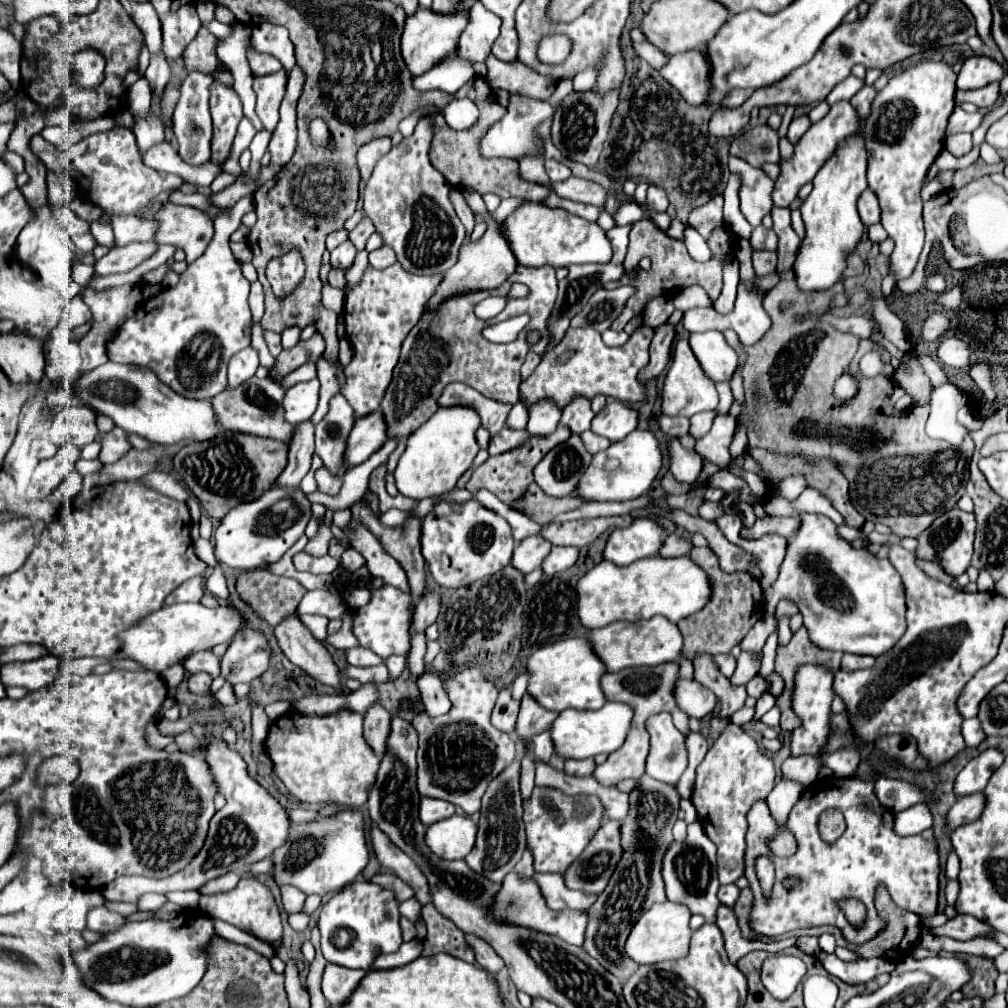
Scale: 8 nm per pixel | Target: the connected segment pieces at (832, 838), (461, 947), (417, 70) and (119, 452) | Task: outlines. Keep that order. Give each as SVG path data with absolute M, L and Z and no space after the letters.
M830 808L830 810L820 814L818 832L820 832L820 838L824 842L836 842L842 836L844 828L846 828L846 822L844 822L844 816L840 810Z
M426 904L422 908L422 916L428 924L428 936L424 938L422 956L432 956L438 952L450 952L466 962L474 962L474 952L468 946L464 932L448 918L444 918L434 904Z
M418 10L416 14L406 18L406 28L402 34L402 56L414 76L420 76L428 70L432 70L440 58L446 58L456 50L456 42L460 40L460 34L464 32L464 26L468 26L468 10L456 10L452 14L436 14L434 10Z
M114 426L110 432L102 434L100 444L102 444L102 452L100 452L98 460L102 464L112 464L112 462L120 460L124 454L128 454L132 450L128 434L118 426Z

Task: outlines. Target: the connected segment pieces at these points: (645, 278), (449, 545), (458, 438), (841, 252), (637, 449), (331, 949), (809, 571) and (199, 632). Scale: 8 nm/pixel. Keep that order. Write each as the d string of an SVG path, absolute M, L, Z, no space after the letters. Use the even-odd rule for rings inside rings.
M646 218L634 222L634 224L632 224L632 230L630 230L628 254L626 254L626 260L624 260L624 276L622 276L618 282L604 284L606 289L624 286L624 284L636 288L636 294L626 302L626 306L624 306L620 318L616 318L616 322L612 324L612 330L620 332L620 330L626 326L626 322L628 322L630 318L634 318L636 314L642 312L642 308L644 308L644 304L646 304L648 300L652 300L652 298L656 298L656 296L660 296L660 294L668 294L668 296L670 296L670 294L672 294L674 290L678 290L680 286L700 284L700 286L708 292L708 296L710 296L712 300L716 300L718 294L720 294L720 290L722 290L722 266L720 266L720 260L722 260L722 256L726 256L726 254L730 252L732 242L734 242L734 234L732 234L730 228L726 228L726 230L724 230L722 226L716 228L716 230L712 232L710 240L708 240L708 246L712 248L712 252L714 252L716 258L712 258L712 260L706 262L706 264L700 264L700 262L696 262L696 260L690 258L690 254L688 254L688 250L686 250L686 246L684 246L682 242L678 242L678 240L666 236L666 232L662 232L654 222L650 222L650 220L646 220ZM644 256L648 256L648 258L652 260L652 268L650 268L650 270L642 270L642 268L638 266L638 262L640 262Z
M476 498L462 504L438 502L422 520L420 544L428 570L442 588L460 588L484 576L492 576L510 564L514 552L510 524L494 510L482 506Z
M470 406L438 408L432 418L414 430L406 440L406 450L394 472L400 494L412 500L422 500L450 492L458 478L472 466L480 450L476 440L476 430L480 426L480 416Z
M852 138L844 142L820 168L814 178L814 190L800 208L806 224L806 236L802 238L796 254L794 274L802 292L824 292L842 280L846 260L850 254L854 254L864 234L864 224L860 222L856 202L866 188L866 150L862 138Z
M634 430L624 440L614 442L608 450L594 454L590 468L580 478L576 494L594 502L606 502L606 500L622 502L638 498L650 490L652 482L660 474L662 462L664 462L664 452L656 434L650 430Z
M354 882L332 896L320 912L318 926L322 934L324 958L346 968L370 970L372 962L380 954L396 952L402 944L398 902L390 890L384 890L372 882Z
M800 514L800 528L786 546L778 578L768 590L764 590L764 612L774 614L774 604L778 600L796 602L810 640L824 650L880 656L886 654L906 632L906 596L896 568L888 562L888 558L880 560L868 550L856 550L848 540L838 536L834 522L822 514Z
M198 602L194 604L172 604L164 606L158 612L138 620L130 630L120 634L122 652L132 660L140 662L148 670L162 672L164 668L188 660L192 654L210 650L216 644L228 644L232 636L246 624L244 614L232 604L220 604L216 608L206 608Z

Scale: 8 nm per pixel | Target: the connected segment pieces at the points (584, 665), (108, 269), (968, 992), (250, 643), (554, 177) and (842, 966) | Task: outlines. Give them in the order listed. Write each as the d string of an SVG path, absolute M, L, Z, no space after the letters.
M568 638L552 646L544 646L528 658L528 692L548 710L600 710L606 704L600 678L606 672L604 662L586 638Z
M132 242L122 248L110 250L106 256L96 260L94 264L94 274L96 276L106 276L106 274L118 274L118 272L128 272L134 266L138 266L142 260L150 258L156 252L156 244L148 242Z
M962 954L962 958L968 960L972 966L972 980L962 988L964 996L982 996L984 1000L994 996L994 982L998 978L998 970L994 966L994 960L990 958L980 958L980 956L968 956Z
M244 628L240 634L234 636L226 654L222 656L220 676L232 686L240 682L250 684L268 670L270 656L272 650L264 632Z
M546 160L546 172L548 172L548 176L550 176L552 182L566 180L572 174L568 166L564 166L562 162L556 162L556 160Z
M820 952L818 960L826 968L828 974L840 978L846 984L864 984L882 972L892 972L896 968L894 960L890 958L868 958L856 962L844 962L836 954Z

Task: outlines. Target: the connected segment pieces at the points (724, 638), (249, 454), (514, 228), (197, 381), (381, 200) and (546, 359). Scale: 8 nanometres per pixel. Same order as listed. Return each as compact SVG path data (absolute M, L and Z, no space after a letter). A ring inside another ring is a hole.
M708 546L692 548L690 558L698 566L702 566L708 572L710 580L714 582L712 600L706 604L706 608L678 622L678 628L684 634L682 654L692 662L698 654L730 652L732 646L738 644L748 634L748 630L762 616L762 588L760 588L760 582L748 572L732 572L732 574L724 572L718 564L718 556Z
M220 432L210 442L194 442L174 456L174 472L192 488L208 516L222 520L230 508L260 498L286 466L286 444L270 438L256 438L240 432Z
M526 202L504 220L504 232L510 240L518 264L524 266L548 264L554 268L568 268L572 264L606 264L612 260L612 246L608 242L606 232L598 226L598 222L588 222L576 214L570 214L564 208L550 208L546 204Z
M252 196L242 198L236 202L228 214L222 214L214 220L214 238L208 244L206 252L196 258L188 268L180 274L180 282L176 286L170 286L156 294L154 298L148 298L140 304L136 314L128 318L120 330L116 330L114 338L108 340L108 358L112 362L126 362L126 364L140 364L158 374L158 378L168 384L174 392L184 394L186 398L214 398L226 388L226 366L228 360L238 354L238 350L244 350L250 346L250 308L248 308L248 294L250 294L250 282L244 278L240 264L232 256L230 250L230 234L238 230L240 218L254 210Z
M420 118L414 134L404 138L376 164L364 188L364 210L368 218L374 222L382 242L394 248L398 262L412 274L438 274L452 268L466 236L448 198L450 186L428 160L430 140L432 122Z
M642 324L634 330L634 334L628 338L628 342L624 346L608 348L602 342L600 334L596 334L596 330L568 328L568 332L560 340L560 344L554 346L554 350L550 350L550 354L544 354L542 362L538 364L534 374L520 384L522 404L526 408L530 408L540 400L548 400L548 402L556 404L558 408L562 408L576 396L584 396L584 398L592 400L598 394L602 394L606 398L622 400L626 404L646 402L646 384L638 380L638 372L644 366L648 366L648 358L650 358L648 346L650 346L652 334L654 334L652 328ZM568 348L576 350L574 356L564 366L556 366L554 362L556 362L558 354L562 354L562 350L568 350Z

